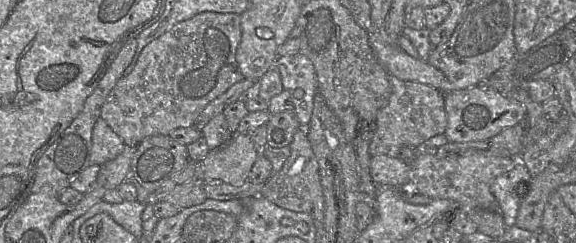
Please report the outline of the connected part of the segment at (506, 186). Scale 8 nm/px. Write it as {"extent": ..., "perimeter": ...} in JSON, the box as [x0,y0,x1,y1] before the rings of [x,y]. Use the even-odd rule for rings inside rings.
{"extent":[491,160,531,227],"perimeter":[[[516,160],[516,165],[512,170],[492,181],[491,192],[498,202],[499,213],[502,215],[506,227],[515,225],[521,198],[527,192],[527,184],[531,178],[526,166]],[[520,183],[525,183],[526,188],[518,195],[515,189]]]}

